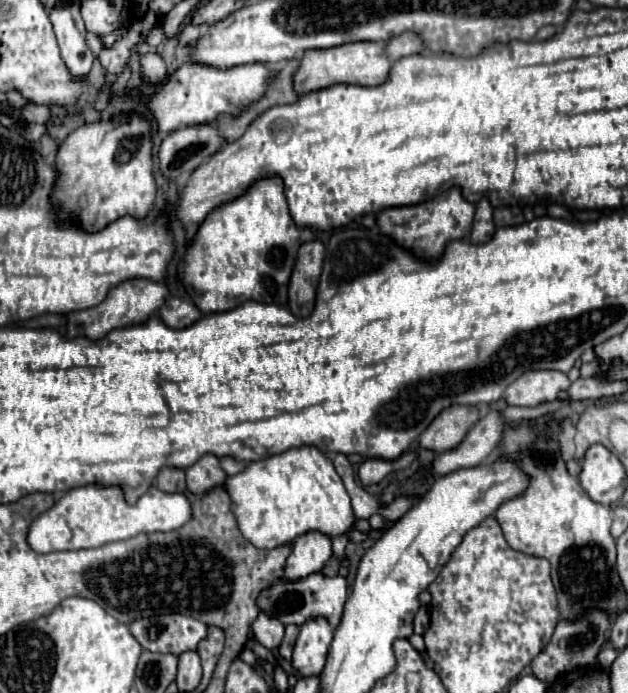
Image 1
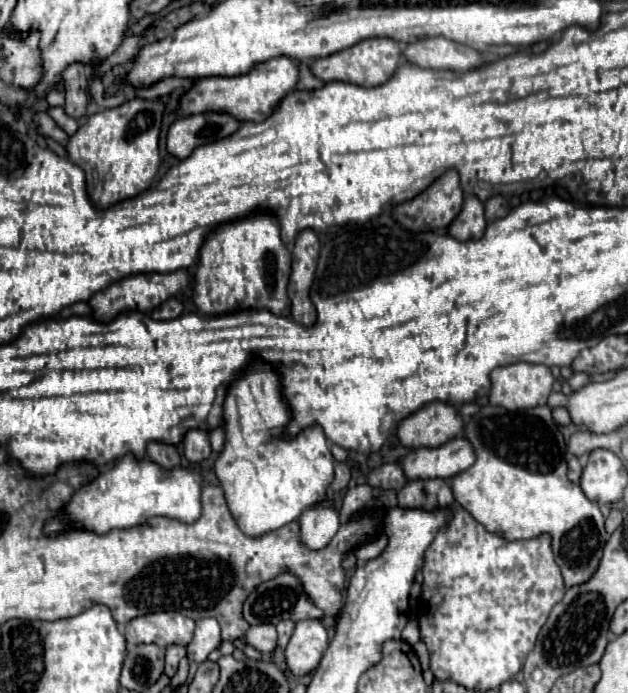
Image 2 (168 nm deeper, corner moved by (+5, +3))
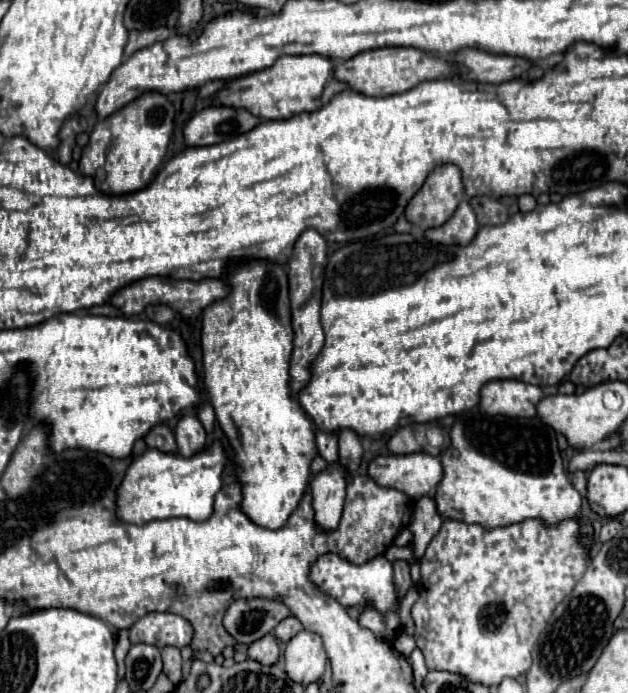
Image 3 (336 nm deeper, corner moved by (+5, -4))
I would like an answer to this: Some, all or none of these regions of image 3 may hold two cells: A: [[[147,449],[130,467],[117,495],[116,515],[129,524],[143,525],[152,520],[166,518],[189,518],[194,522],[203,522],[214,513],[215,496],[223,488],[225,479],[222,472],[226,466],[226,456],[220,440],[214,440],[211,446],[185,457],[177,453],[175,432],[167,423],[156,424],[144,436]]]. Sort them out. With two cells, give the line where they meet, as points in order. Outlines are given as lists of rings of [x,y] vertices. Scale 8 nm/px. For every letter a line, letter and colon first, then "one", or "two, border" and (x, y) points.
A: two, border (147, 449), (155, 448), (161, 451), (176, 453)

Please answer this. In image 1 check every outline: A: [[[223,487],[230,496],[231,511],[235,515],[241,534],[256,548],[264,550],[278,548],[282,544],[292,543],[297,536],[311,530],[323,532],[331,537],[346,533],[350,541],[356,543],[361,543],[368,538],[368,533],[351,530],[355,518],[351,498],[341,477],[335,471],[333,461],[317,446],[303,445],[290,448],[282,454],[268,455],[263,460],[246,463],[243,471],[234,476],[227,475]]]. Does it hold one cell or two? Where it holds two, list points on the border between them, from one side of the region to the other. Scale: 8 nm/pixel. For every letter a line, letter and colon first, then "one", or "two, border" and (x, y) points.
A: one

